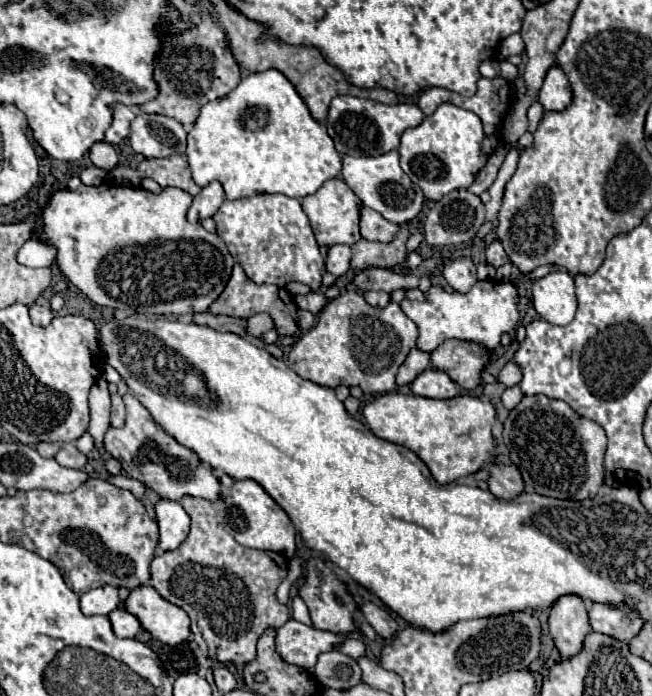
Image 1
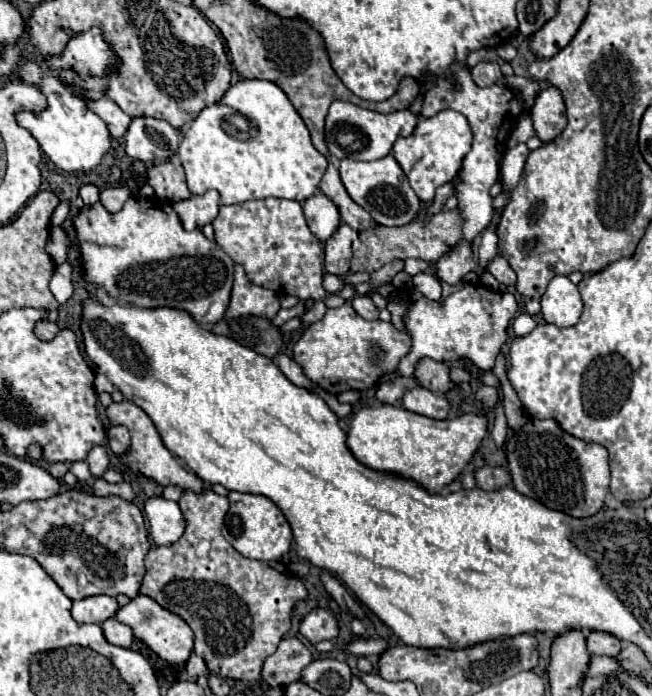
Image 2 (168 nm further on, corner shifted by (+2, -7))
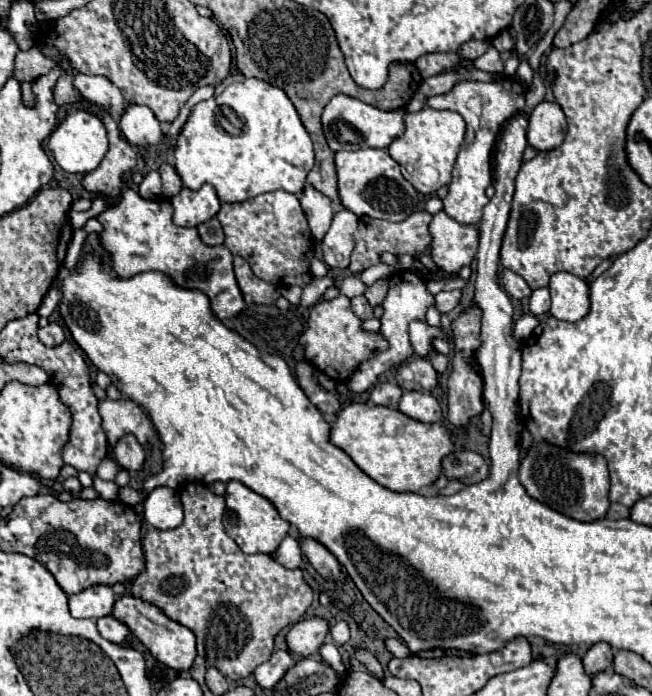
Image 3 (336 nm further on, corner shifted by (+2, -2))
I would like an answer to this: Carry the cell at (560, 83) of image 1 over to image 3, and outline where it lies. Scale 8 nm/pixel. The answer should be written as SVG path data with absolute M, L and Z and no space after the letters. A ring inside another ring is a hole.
M541 101L529 117L527 141L539 151L551 151L563 143L565 131L567 131L567 119L559 103Z

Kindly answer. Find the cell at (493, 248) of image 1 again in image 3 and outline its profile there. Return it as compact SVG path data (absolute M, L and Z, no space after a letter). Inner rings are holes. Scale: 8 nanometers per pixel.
M501 269L501 285L515 299L523 299L523 297L531 295L531 289L525 283L525 279L521 275L509 271L509 269Z

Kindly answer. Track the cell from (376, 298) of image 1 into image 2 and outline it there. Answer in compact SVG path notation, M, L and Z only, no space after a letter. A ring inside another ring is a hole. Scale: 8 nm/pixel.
M355 296L351 300L351 306L365 320L377 320L379 318L379 310L375 308L375 304L373 304L373 300L369 296Z

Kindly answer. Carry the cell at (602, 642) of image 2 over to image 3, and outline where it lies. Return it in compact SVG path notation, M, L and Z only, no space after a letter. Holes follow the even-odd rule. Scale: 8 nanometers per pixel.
M595 643L595 647L591 647L583 655L583 665L589 675L611 669L611 663L613 663L613 647L609 643Z

